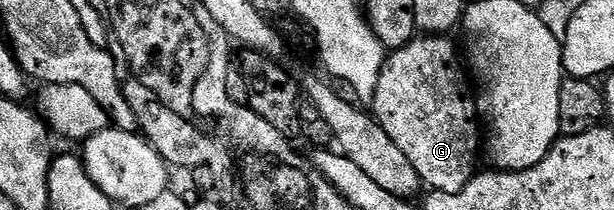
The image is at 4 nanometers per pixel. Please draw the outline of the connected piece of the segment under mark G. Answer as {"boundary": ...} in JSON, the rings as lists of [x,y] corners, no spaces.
{"boundary":[[[421,34],[402,48],[390,51],[379,74],[379,86],[373,91],[371,115],[387,130],[387,138],[407,154],[422,185],[435,192],[455,194],[463,190],[478,171],[477,151],[480,153],[483,148],[483,128],[477,115],[477,101],[471,95],[470,81],[469,84],[465,81],[462,57],[461,60],[457,57],[457,48],[449,39],[445,34]]]}

